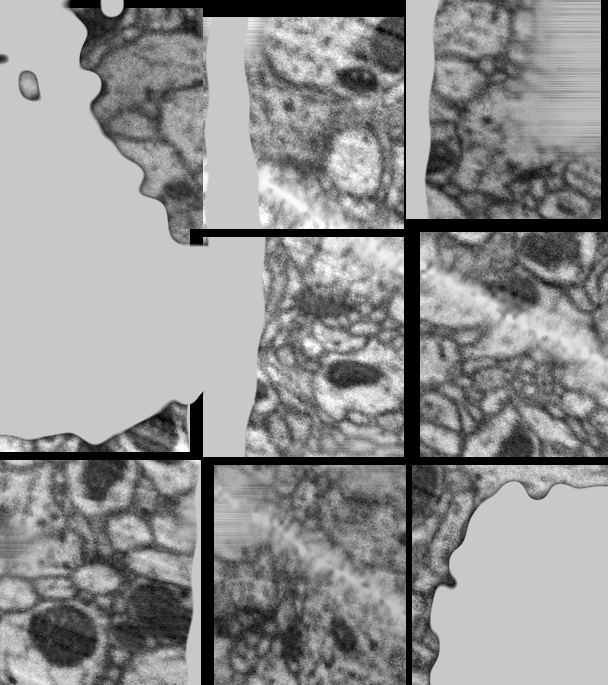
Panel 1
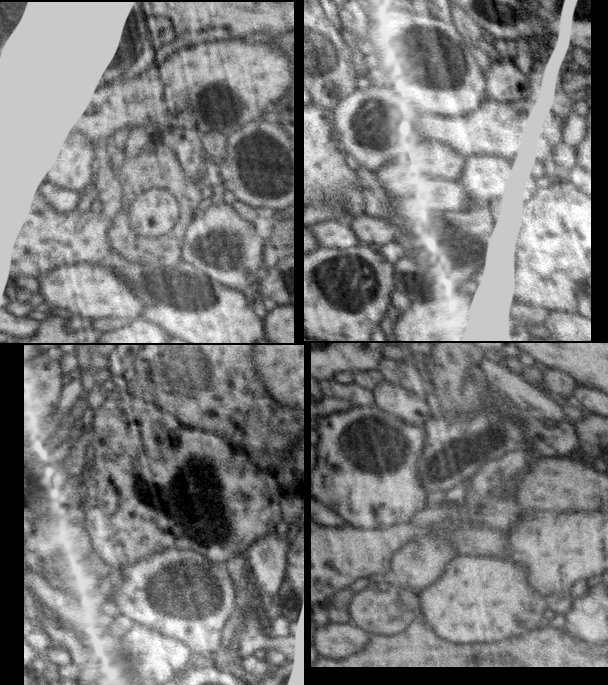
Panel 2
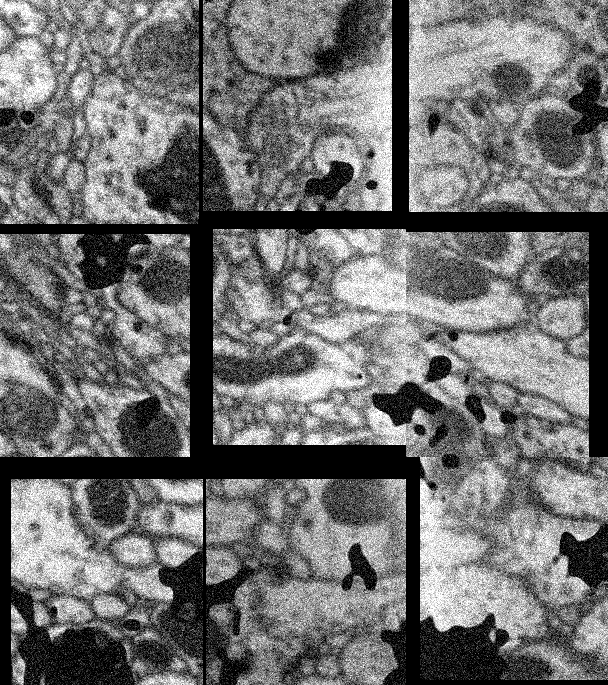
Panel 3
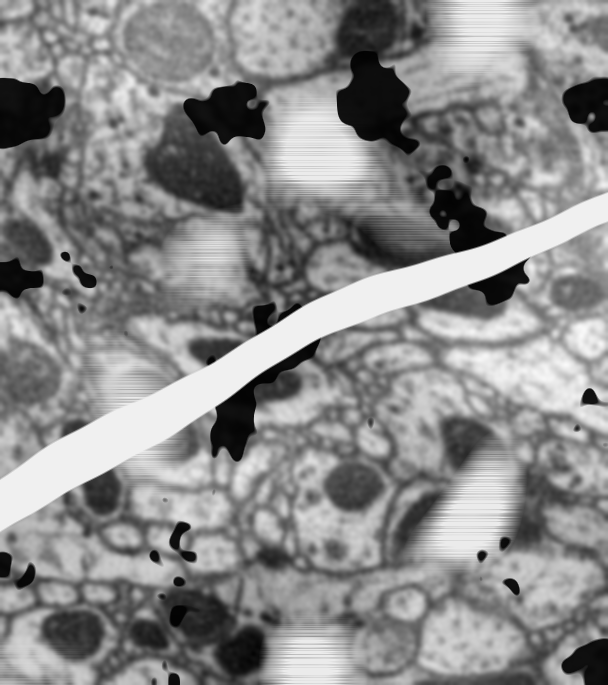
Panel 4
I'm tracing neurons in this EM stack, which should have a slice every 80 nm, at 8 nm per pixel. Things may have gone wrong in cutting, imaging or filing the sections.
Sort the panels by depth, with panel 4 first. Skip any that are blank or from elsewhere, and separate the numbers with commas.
4, 3, 2, 1

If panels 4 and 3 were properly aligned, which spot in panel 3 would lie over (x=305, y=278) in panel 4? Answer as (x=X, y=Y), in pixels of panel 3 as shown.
(x=322, y=290)

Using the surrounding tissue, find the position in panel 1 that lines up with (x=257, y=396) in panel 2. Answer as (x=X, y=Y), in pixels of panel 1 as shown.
(x=257, y=83)

